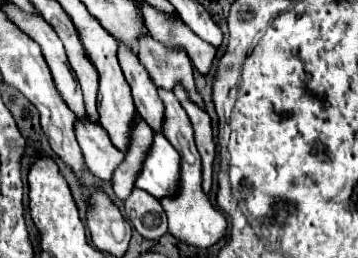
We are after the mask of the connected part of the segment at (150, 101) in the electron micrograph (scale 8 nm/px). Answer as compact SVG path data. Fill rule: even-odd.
M118 41L118 61L132 89L136 111L142 111L142 117L152 125L152 129L160 127L162 125L162 101L156 93L156 85L150 73L146 71L138 55L122 41Z

